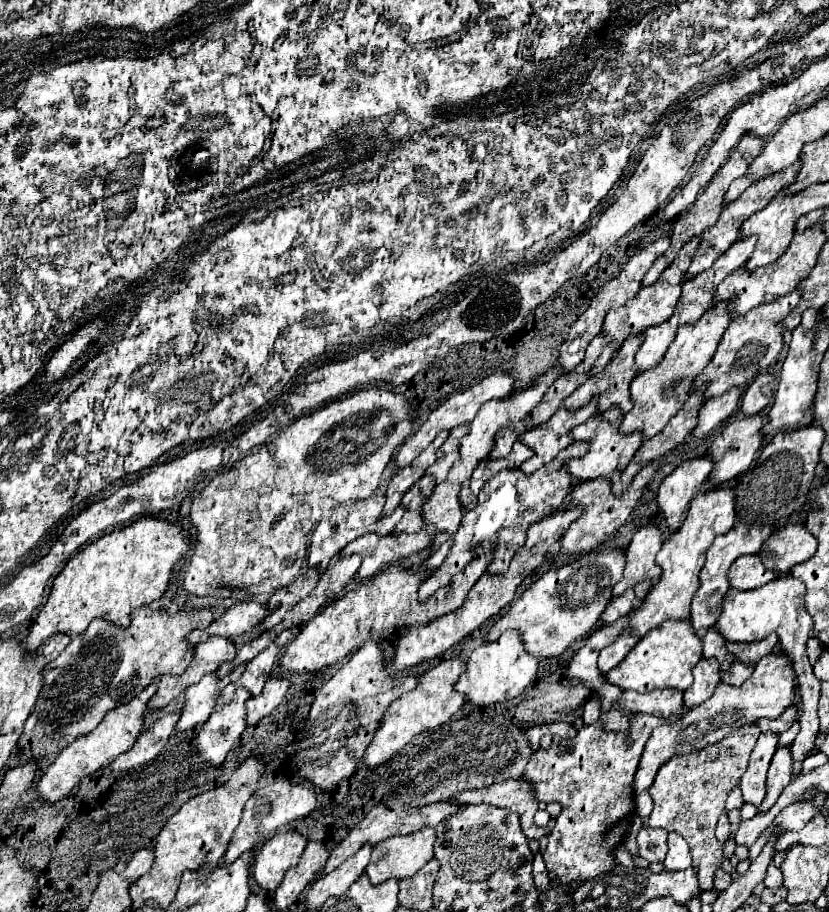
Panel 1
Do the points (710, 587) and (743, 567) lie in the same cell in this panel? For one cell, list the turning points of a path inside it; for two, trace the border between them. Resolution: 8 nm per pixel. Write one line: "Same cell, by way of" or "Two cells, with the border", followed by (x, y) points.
Two cells, with the border (730, 588), (728, 572), (731, 568), (731, 565), (739, 557), (742, 557), (743, 555), (759, 554)

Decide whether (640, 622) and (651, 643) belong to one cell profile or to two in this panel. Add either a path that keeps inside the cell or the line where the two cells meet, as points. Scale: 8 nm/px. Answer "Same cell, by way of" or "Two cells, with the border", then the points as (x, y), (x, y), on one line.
Two cells, with the border (606, 674), (617, 665), (620, 665), (621, 661), (624, 661), (625, 657), (629, 654), (629, 651), (649, 631), (661, 627), (665, 621), (690, 620)

